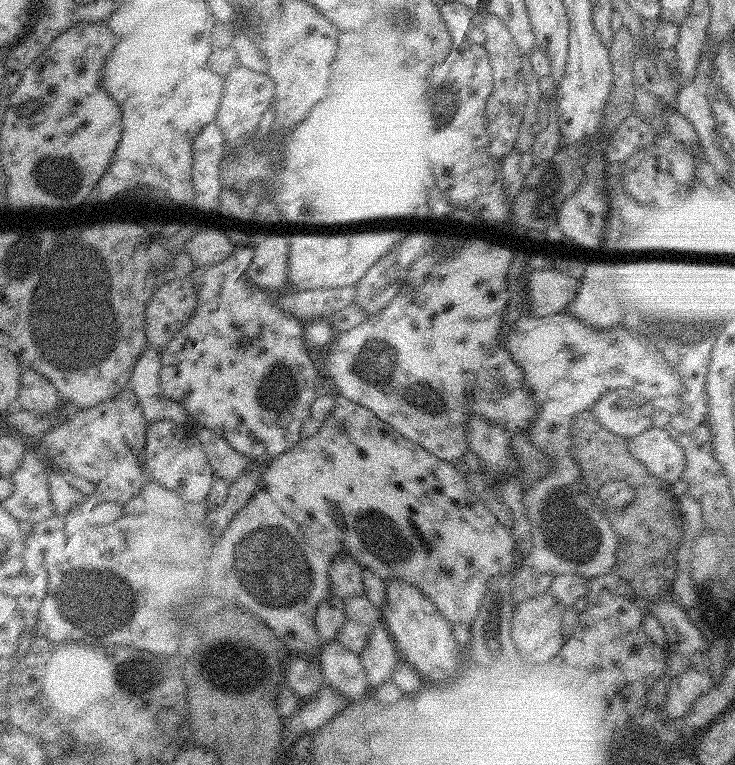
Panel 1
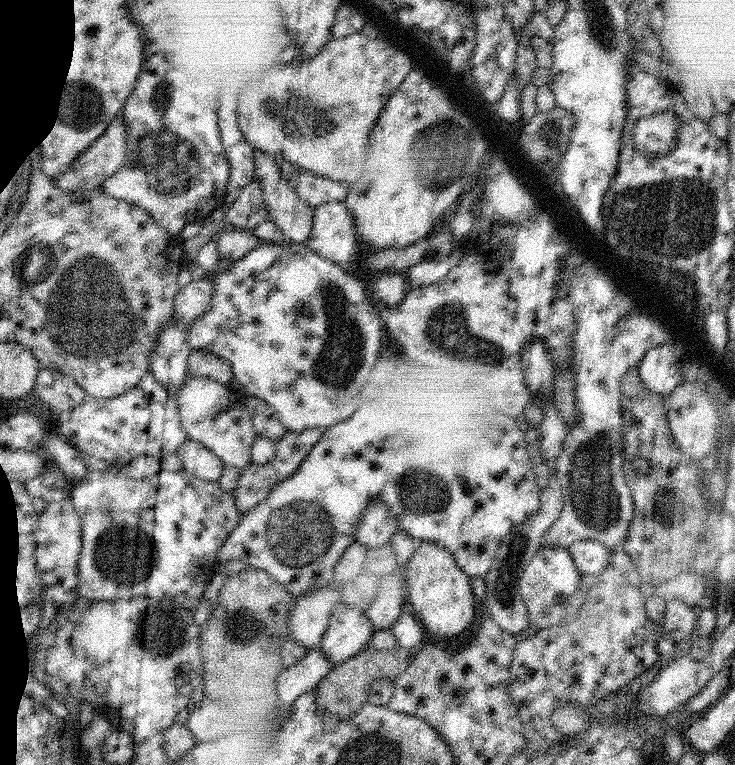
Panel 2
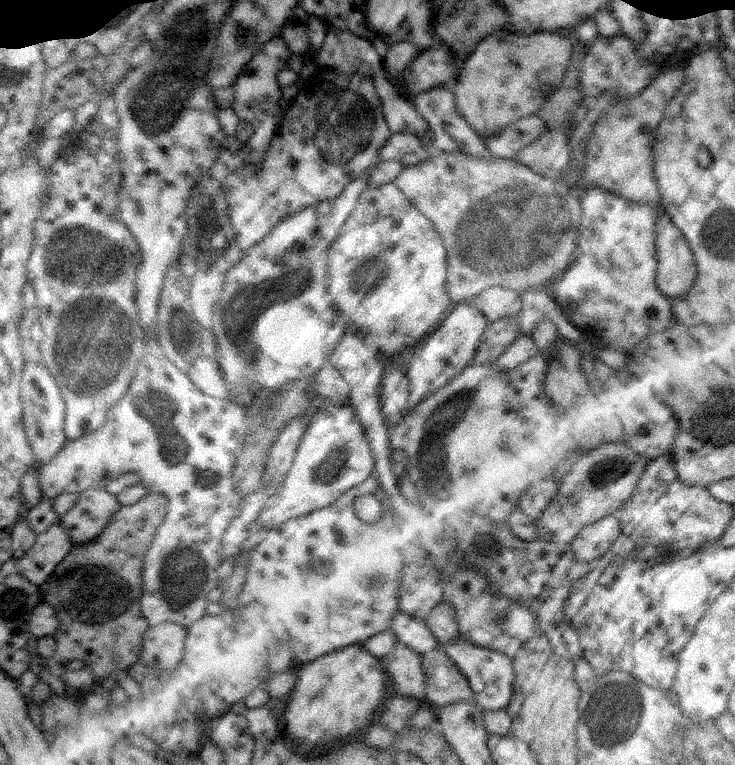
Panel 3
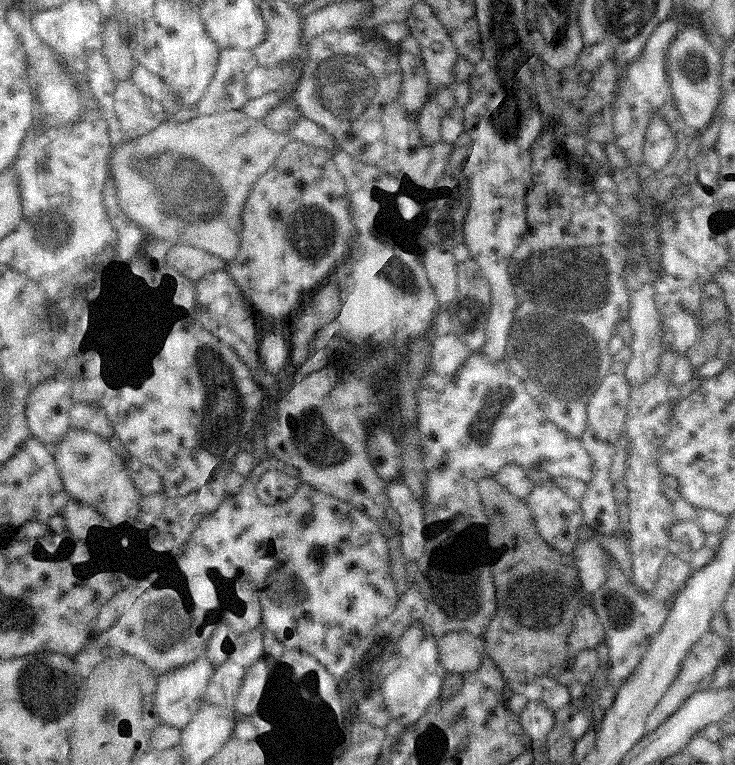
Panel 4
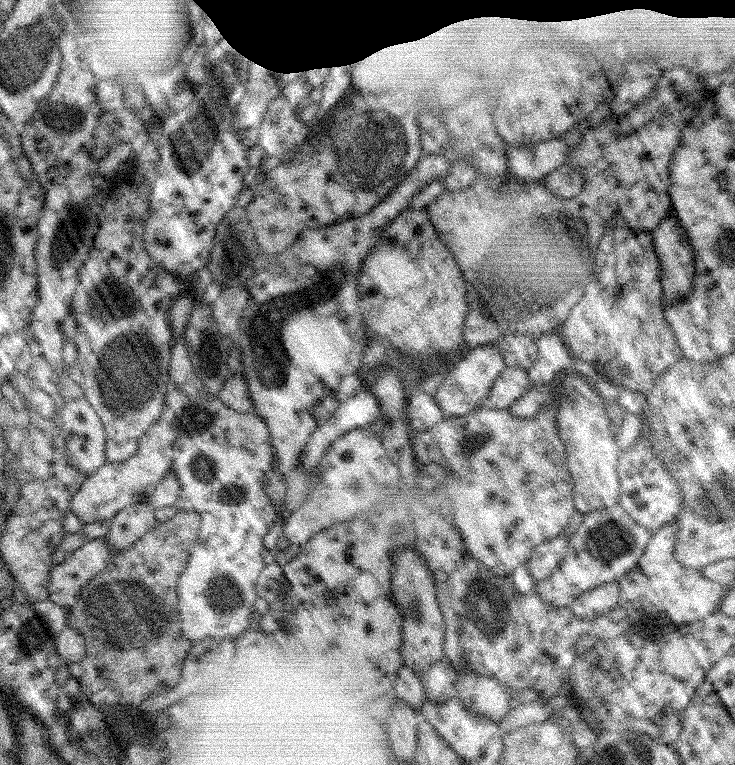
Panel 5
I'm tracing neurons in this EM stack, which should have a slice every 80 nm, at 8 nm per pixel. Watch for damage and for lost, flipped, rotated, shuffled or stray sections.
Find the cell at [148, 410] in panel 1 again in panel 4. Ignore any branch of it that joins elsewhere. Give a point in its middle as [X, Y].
[85, 418]

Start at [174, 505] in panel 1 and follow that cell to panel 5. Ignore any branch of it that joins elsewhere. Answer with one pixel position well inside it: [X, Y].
[600, 602]

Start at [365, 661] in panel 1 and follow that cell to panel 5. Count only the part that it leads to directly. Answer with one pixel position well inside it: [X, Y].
[401, 729]

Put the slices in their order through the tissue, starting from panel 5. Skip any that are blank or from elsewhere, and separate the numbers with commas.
5, 3, 4, 2, 1

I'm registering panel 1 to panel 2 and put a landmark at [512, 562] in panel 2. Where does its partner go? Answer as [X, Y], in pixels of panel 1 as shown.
[495, 609]

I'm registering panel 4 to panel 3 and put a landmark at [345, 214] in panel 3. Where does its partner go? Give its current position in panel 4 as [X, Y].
[336, 165]

